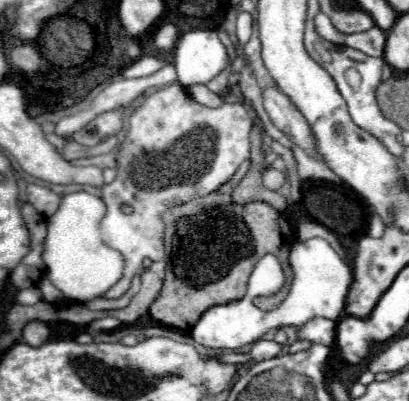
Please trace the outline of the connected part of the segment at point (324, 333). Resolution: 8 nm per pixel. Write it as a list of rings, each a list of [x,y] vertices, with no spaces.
[[[324,317],[310,319],[304,327],[298,329],[298,337],[308,339],[312,343],[320,343],[320,345],[332,345],[336,335],[334,329],[336,329],[336,321],[328,321]]]

